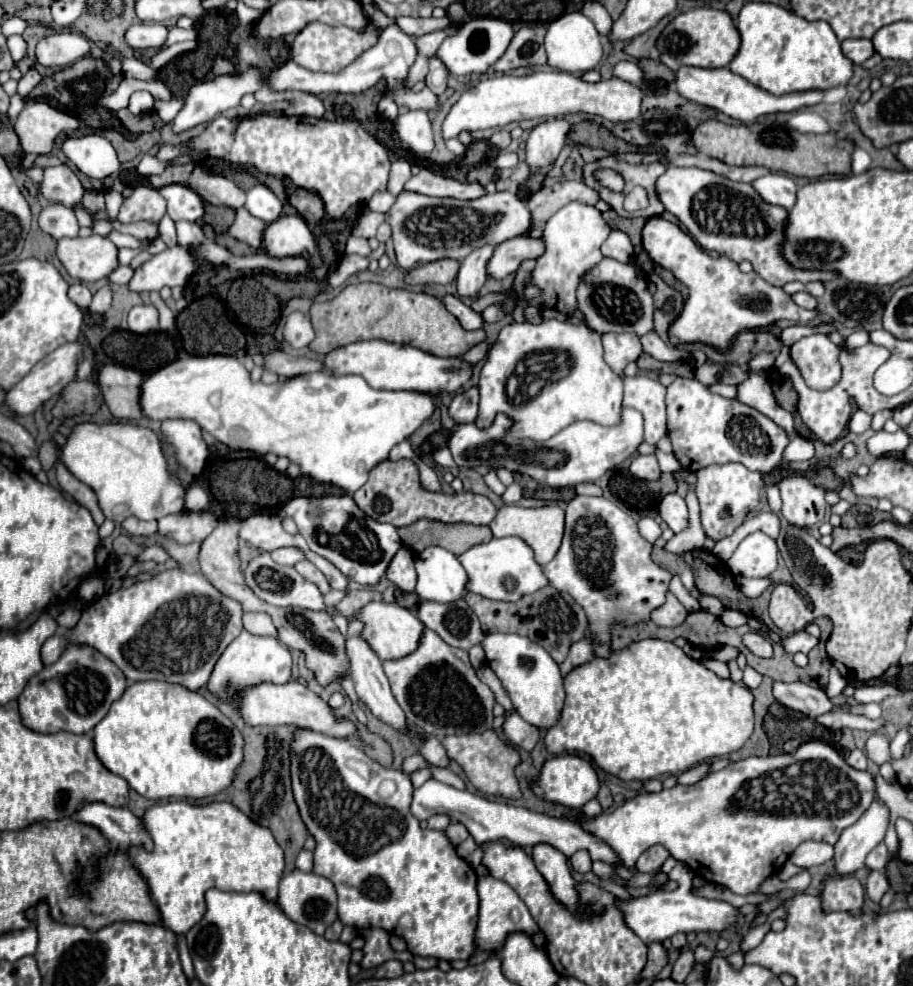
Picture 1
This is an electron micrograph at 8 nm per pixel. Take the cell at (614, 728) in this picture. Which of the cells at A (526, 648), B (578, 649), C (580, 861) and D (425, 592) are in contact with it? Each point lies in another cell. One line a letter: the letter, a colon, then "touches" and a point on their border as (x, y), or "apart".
A: touches (562, 707)
B: touches (579, 666)
C: apart
D: apart

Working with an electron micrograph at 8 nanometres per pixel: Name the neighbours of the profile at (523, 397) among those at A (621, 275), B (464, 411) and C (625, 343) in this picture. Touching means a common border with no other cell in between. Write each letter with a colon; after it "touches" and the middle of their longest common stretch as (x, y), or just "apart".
A: touches (591, 328)
B: touches (477, 404)
C: touches (606, 361)

